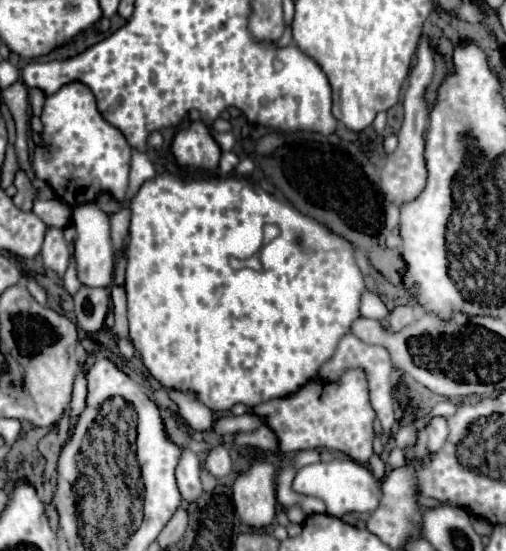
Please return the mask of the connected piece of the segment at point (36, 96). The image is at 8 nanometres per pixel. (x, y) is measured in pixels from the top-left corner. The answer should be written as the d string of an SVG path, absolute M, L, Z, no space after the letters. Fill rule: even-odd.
M30 89L30 105L32 105L32 113L34 115L40 115L42 113L42 105L44 105L44 91L40 89Z

